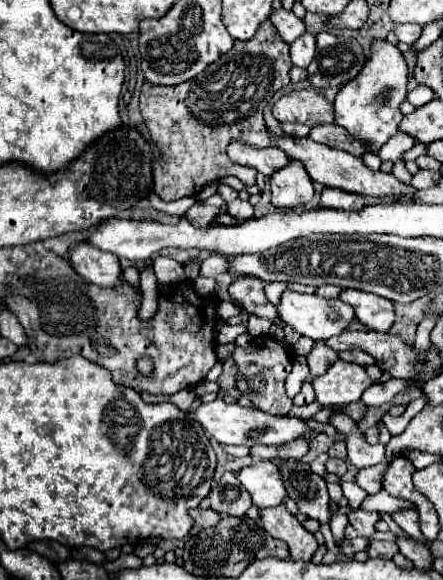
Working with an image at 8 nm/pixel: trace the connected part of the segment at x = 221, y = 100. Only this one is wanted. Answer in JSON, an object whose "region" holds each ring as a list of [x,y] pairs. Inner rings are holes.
{"region":[[[266,20],[260,24],[258,32],[250,40],[244,40],[244,42],[236,40],[234,48],[226,56],[210,64],[196,78],[182,82],[178,86],[154,86],[146,82],[140,94],[140,112],[148,128],[150,140],[156,142],[164,154],[164,158],[154,164],[156,196],[164,202],[174,202],[184,196],[196,196],[206,184],[216,182],[226,176],[236,176],[246,186],[256,184],[256,170],[250,166],[238,166],[230,162],[226,154],[226,146],[232,140],[246,142],[248,146],[258,146],[258,148],[272,146],[270,132],[262,118],[262,110],[266,102],[290,82],[290,76],[288,76],[290,68],[292,68],[292,60],[288,54],[288,44],[282,42],[278,30],[272,26],[270,20]]]}

